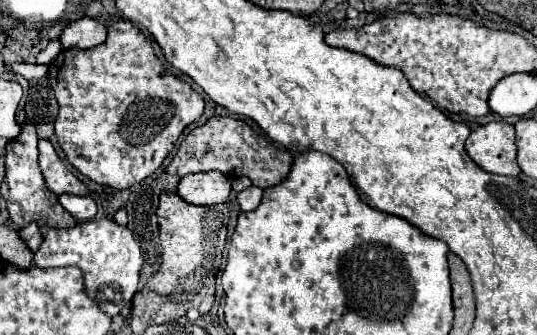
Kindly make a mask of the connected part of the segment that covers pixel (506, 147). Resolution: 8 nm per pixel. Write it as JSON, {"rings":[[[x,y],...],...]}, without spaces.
{"rings":[[[495,121],[477,127],[465,141],[467,155],[487,173],[517,177],[521,173],[517,165],[515,129],[505,121]]]}

